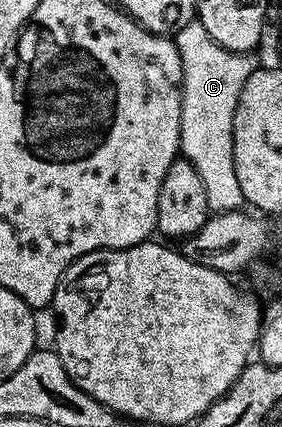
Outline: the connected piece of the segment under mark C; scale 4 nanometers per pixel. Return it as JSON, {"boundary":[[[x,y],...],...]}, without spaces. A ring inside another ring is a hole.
{"boundary":[[[199,21],[183,25],[183,29],[179,29],[176,33],[175,42],[183,65],[180,154],[191,165],[195,165],[195,173],[199,173],[199,178],[203,180],[203,189],[207,189],[207,205],[210,212],[240,211],[245,198],[243,189],[239,189],[239,177],[235,177],[233,118],[235,105],[239,101],[239,93],[243,93],[243,85],[247,85],[247,77],[251,77],[251,73],[255,70],[252,59],[254,56],[249,53],[229,51],[223,45],[219,45]]]}

